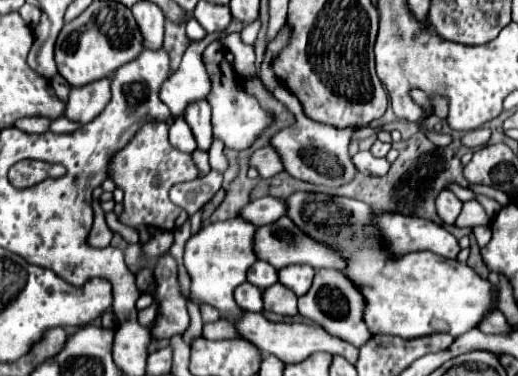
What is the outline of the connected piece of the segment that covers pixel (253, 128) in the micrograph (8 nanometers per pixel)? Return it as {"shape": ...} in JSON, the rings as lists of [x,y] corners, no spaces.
{"shape":[[[222,51],[222,67],[216,67],[216,63],[212,63],[210,57],[204,61],[204,65],[212,79],[212,91],[206,97],[212,105],[212,133],[218,139],[222,139],[224,145],[230,149],[246,149],[272,123],[272,117],[258,105],[254,97],[250,97],[244,91],[238,91],[236,87],[238,77],[230,67],[230,63],[224,59],[224,51]]]}

